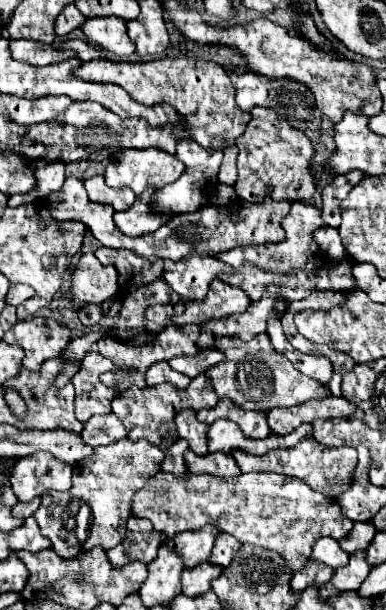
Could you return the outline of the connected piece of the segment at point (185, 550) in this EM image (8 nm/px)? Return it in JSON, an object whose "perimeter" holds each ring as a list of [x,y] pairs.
{"perimeter":[[[202,527],[202,531],[184,531],[184,535],[176,535],[176,539],[168,539],[164,545],[178,551],[186,567],[196,567],[210,557],[216,535],[216,527]]]}

